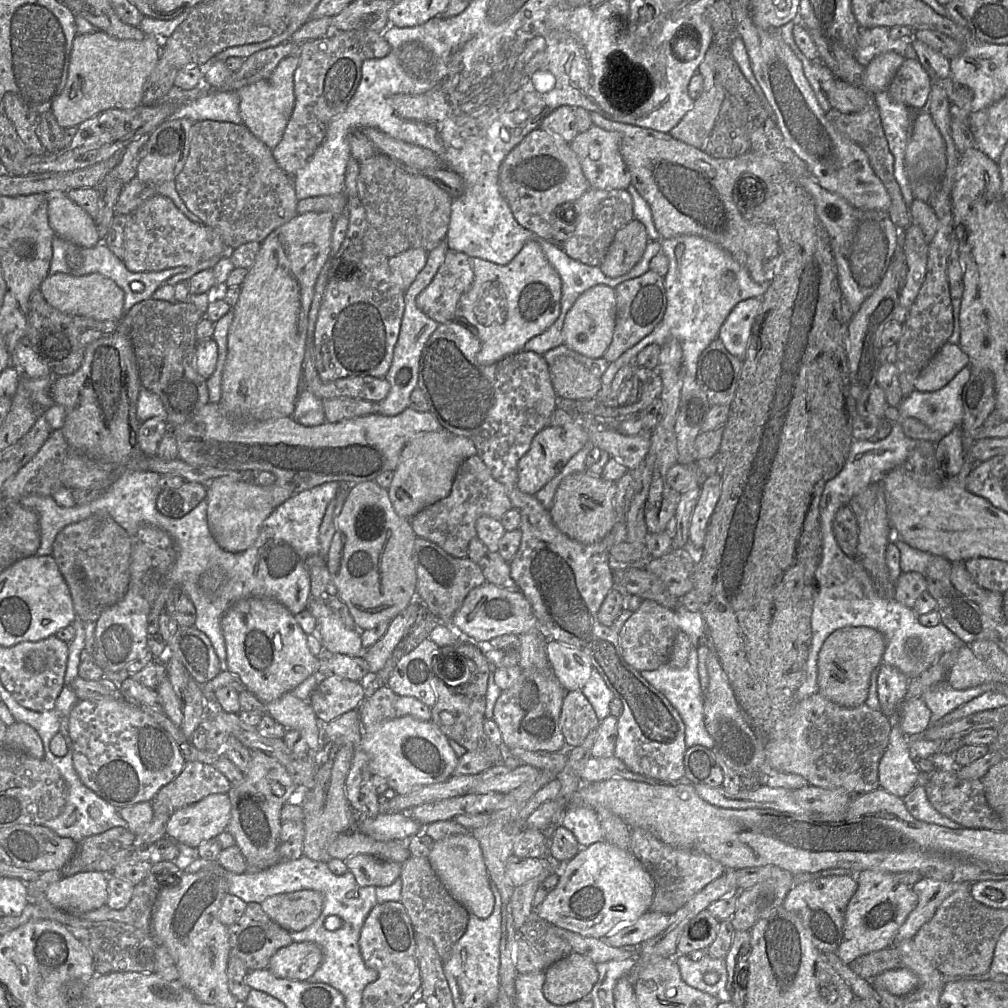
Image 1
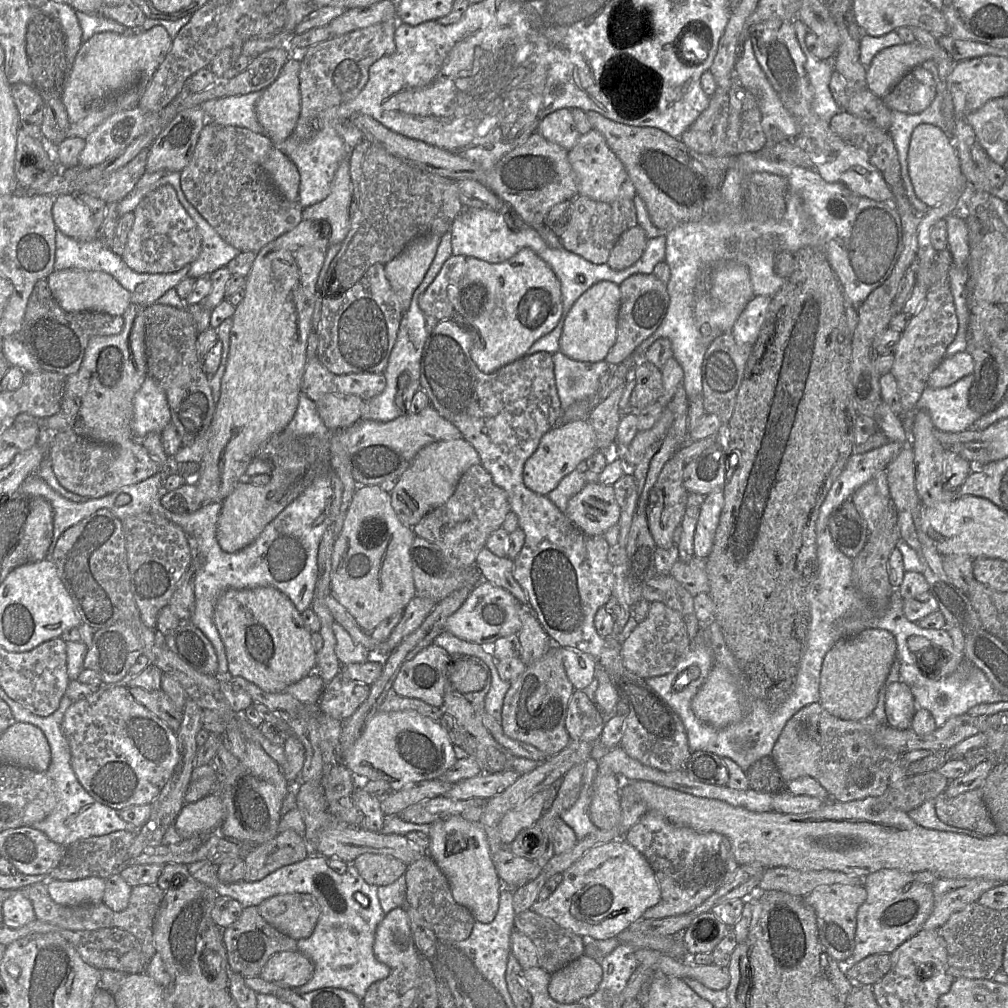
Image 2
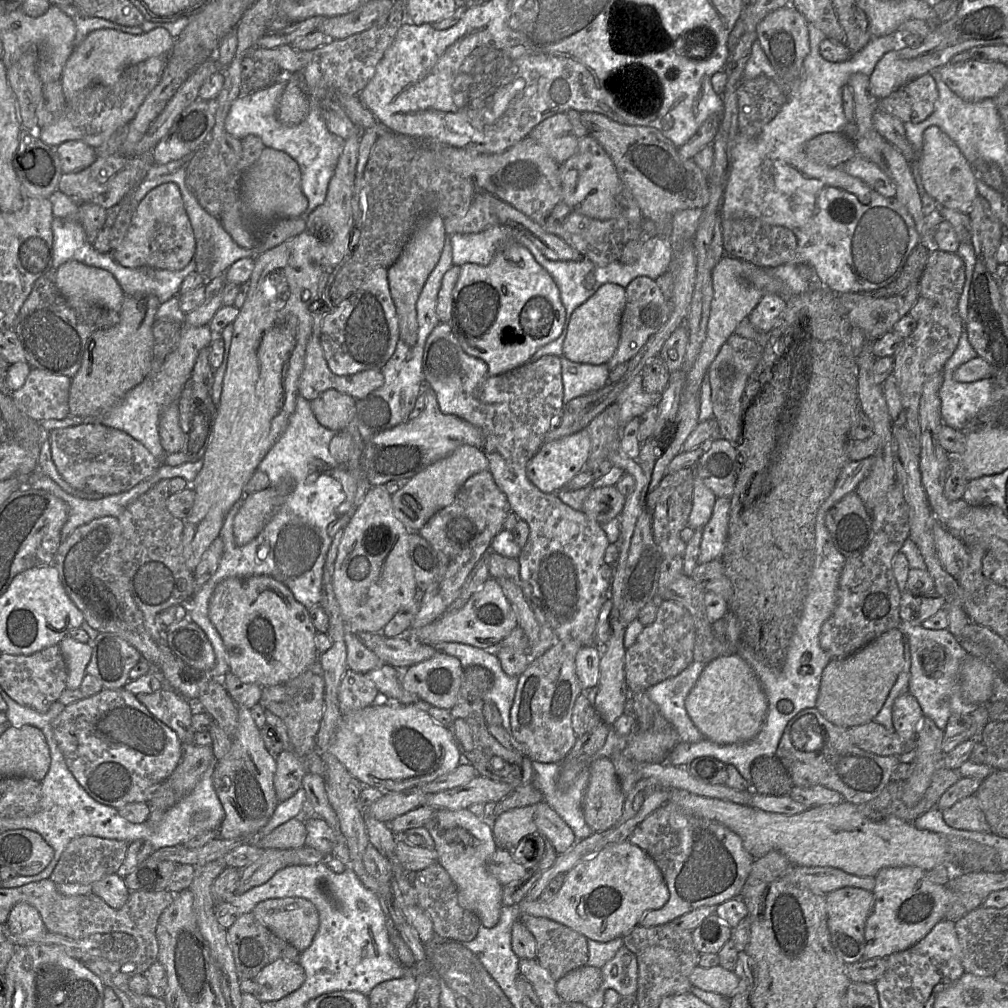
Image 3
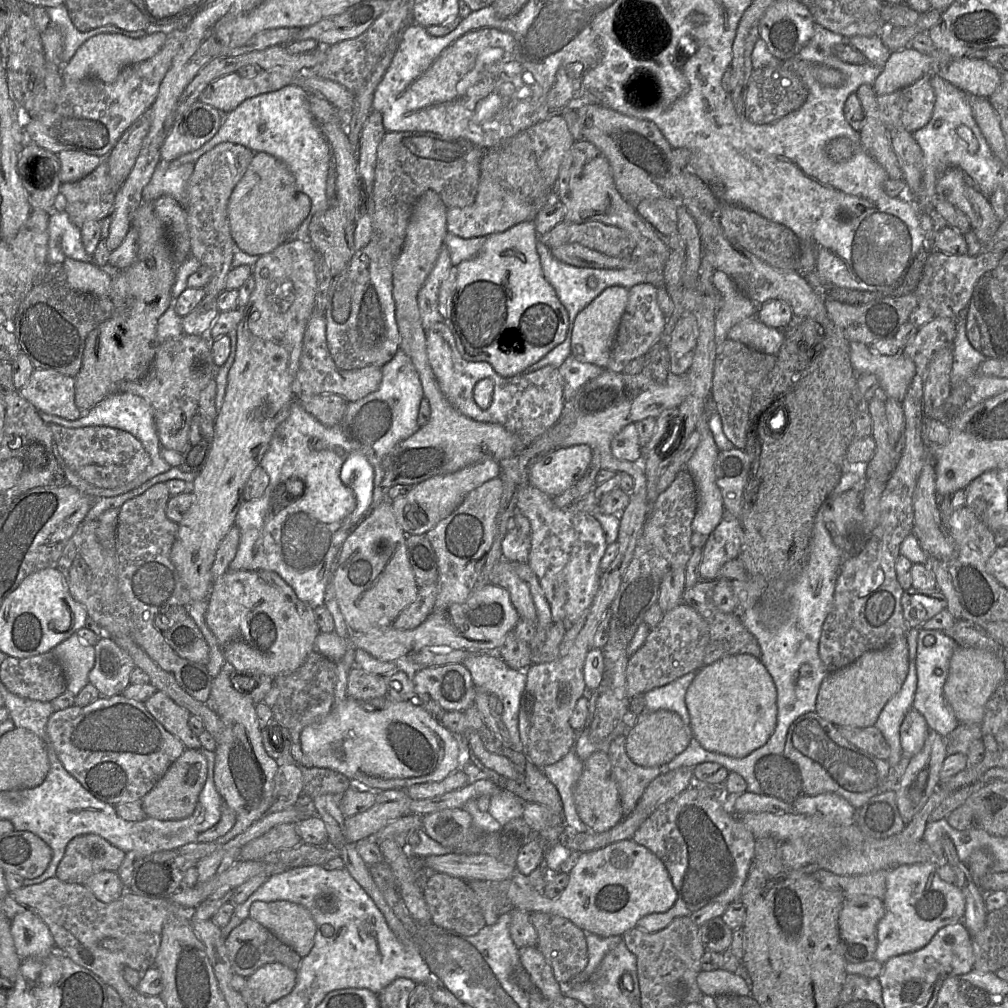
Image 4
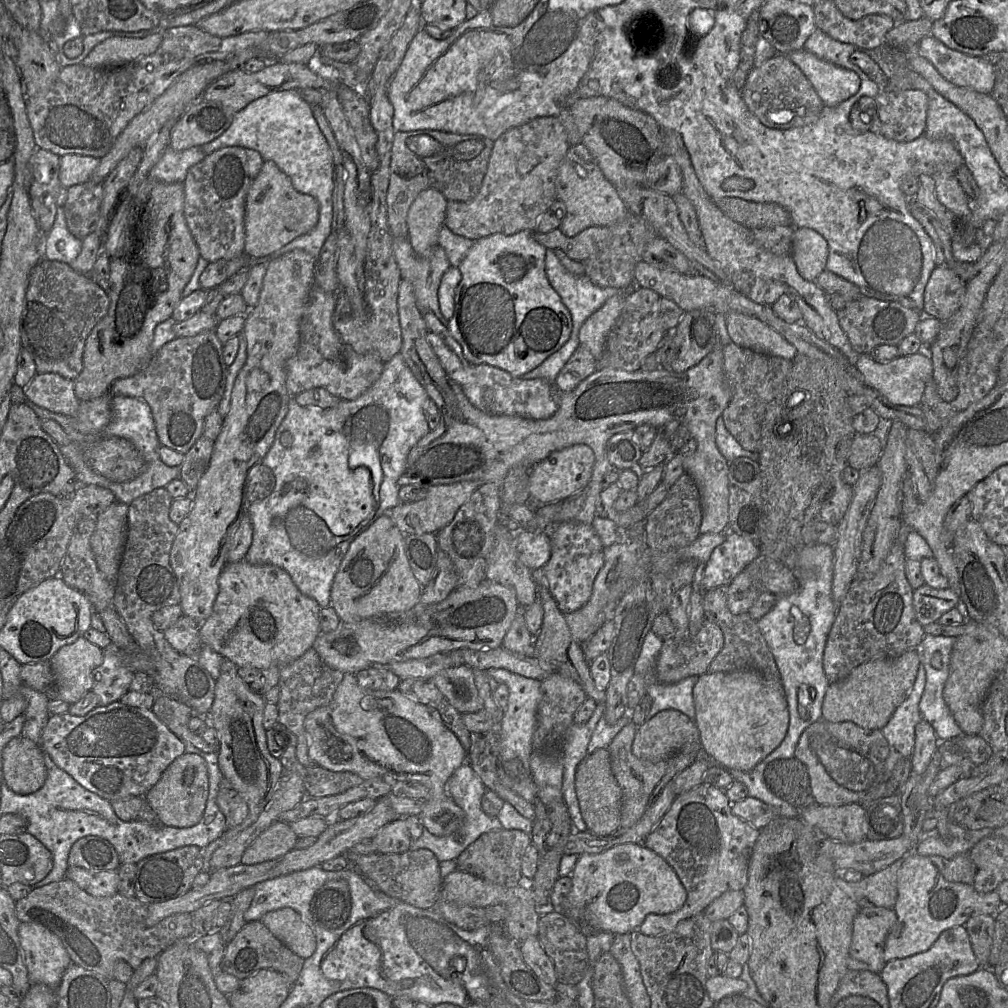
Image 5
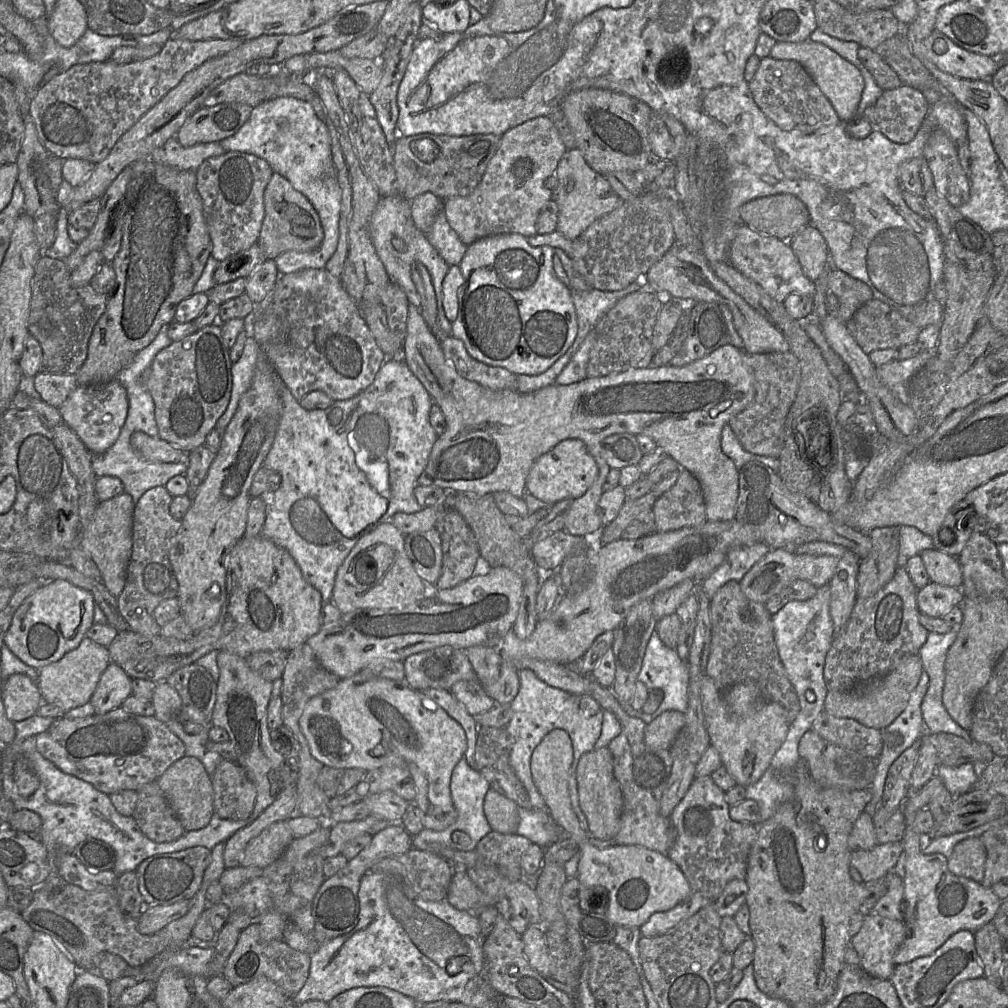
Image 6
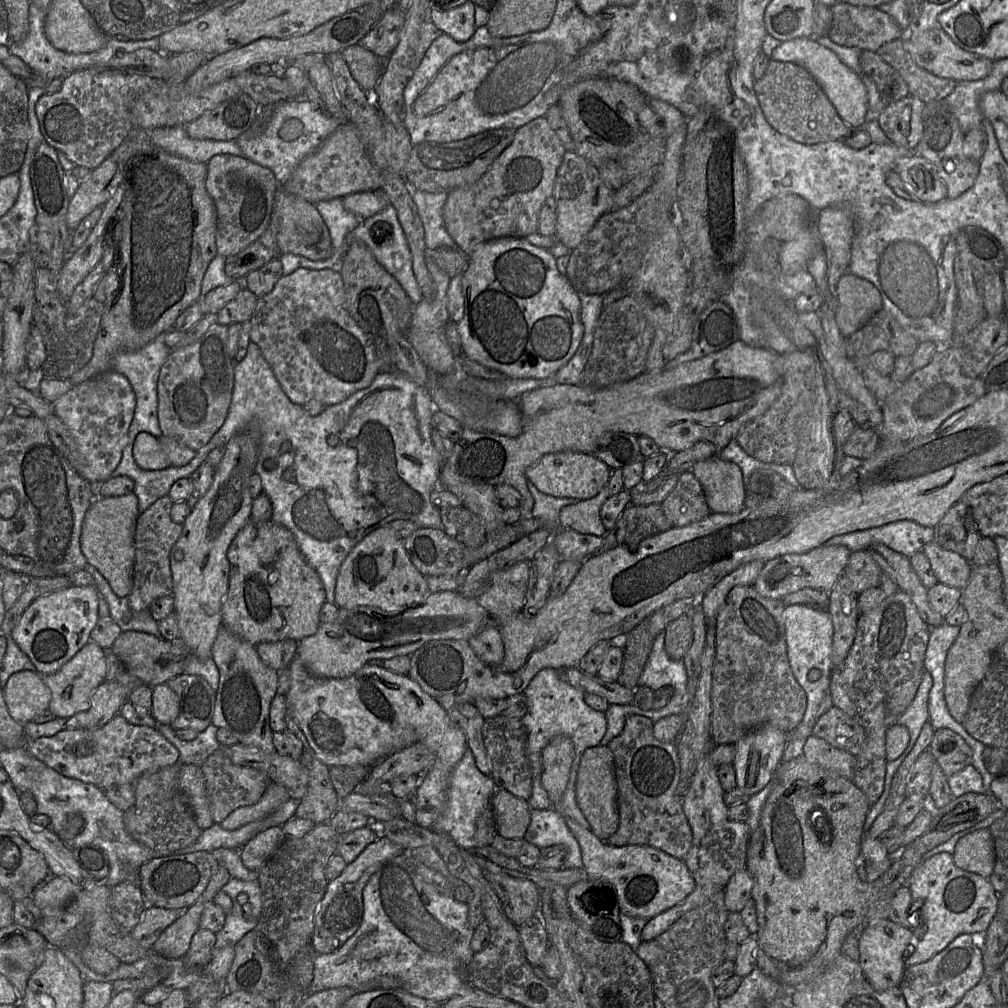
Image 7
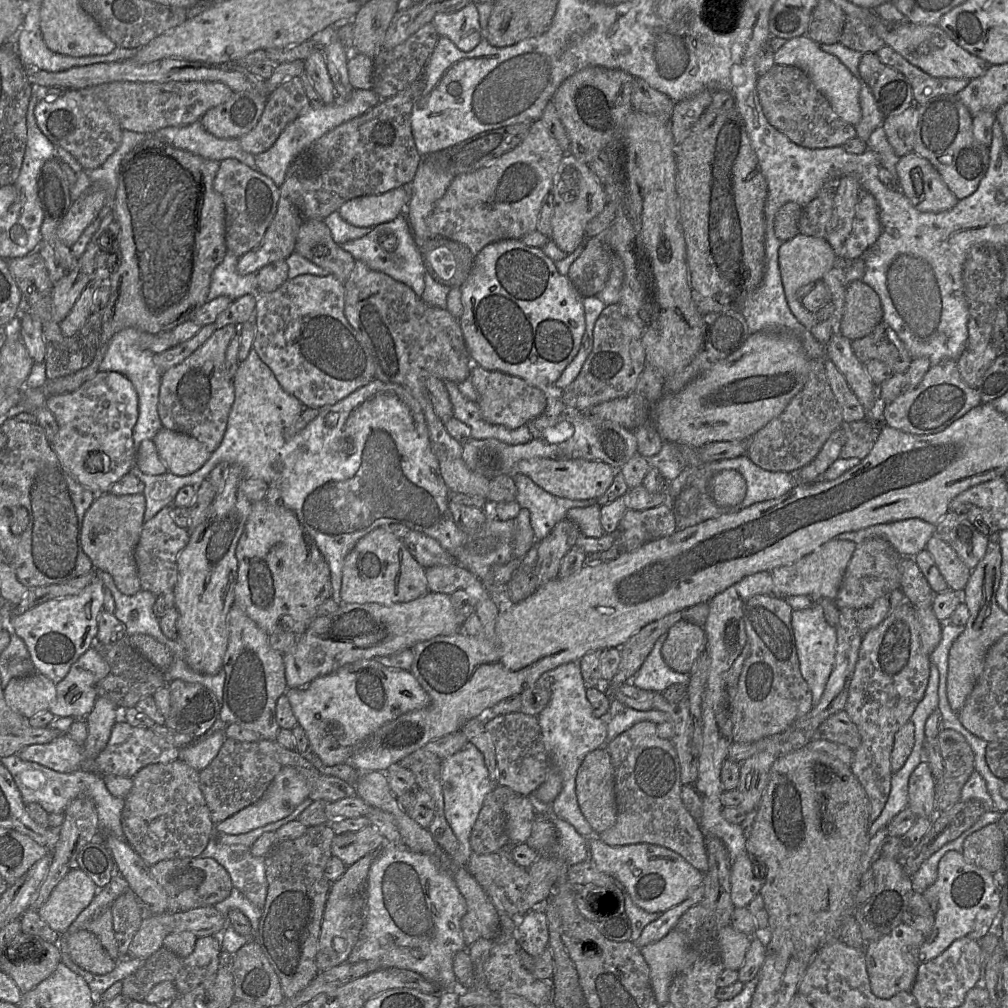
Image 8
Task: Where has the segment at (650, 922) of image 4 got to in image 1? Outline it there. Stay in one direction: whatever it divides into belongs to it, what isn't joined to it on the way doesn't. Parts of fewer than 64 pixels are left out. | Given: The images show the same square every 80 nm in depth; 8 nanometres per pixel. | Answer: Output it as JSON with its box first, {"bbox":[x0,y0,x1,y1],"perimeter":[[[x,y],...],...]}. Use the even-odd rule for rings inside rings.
{"bbox":[629,828,726,914],"perimeter":[[[631,828],[629,850],[653,877],[655,893],[649,910],[654,912],[675,914],[696,893],[726,871],[721,863],[708,855],[668,845],[643,828]]]}

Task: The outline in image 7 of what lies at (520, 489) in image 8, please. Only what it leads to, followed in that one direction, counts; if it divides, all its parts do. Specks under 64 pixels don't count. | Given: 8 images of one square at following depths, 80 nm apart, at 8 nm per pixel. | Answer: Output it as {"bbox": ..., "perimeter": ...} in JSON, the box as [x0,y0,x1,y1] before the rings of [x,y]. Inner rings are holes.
{"bbox":[527,480,579,532],"perimeter":[[[527,480],[527,488],[533,498],[532,515],[540,522],[540,527],[554,532],[560,529],[559,513],[564,506],[574,504],[579,500],[573,498],[559,498],[542,493]]]}

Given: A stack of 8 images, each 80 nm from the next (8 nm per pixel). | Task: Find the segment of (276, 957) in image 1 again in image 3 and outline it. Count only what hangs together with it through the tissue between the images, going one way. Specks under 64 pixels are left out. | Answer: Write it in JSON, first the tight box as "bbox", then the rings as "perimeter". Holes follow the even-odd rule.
{"bbox":[253,959,305,1002],"perimeter":[[[277,959],[253,979],[257,990],[253,993],[260,1002],[277,1001],[297,990],[305,981],[305,972],[299,963]]]}

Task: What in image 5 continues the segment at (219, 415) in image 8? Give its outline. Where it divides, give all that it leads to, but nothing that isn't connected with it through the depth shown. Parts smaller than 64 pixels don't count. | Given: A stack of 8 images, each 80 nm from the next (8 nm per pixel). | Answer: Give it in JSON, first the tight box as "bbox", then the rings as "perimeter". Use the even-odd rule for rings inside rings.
{"bbox":[108,329,228,454],"perimeter":[[[214,329],[167,342],[152,356],[142,371],[116,380],[108,393],[147,402],[160,445],[184,454],[203,436],[205,417],[217,409],[223,398],[228,367],[223,356],[223,343]]]}

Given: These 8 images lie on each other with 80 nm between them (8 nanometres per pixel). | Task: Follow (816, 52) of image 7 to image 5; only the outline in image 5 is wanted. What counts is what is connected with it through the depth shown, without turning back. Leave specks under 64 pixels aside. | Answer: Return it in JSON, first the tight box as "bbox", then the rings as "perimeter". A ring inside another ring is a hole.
{"bbox":[785,49,861,107],"perimeter":[[[804,49],[785,54],[810,81],[825,106],[833,107],[854,96],[861,84],[859,76],[846,68],[823,60]]]}

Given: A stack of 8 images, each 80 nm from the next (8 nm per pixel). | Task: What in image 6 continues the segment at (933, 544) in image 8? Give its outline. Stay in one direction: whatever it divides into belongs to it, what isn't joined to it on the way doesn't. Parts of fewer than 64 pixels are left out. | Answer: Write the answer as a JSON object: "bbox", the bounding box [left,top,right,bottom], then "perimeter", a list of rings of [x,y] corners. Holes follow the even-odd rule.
{"bbox":[920,548,963,589],"perimeter":[[[934,548],[926,549],[920,555],[932,583],[961,589],[963,574],[957,557]]]}

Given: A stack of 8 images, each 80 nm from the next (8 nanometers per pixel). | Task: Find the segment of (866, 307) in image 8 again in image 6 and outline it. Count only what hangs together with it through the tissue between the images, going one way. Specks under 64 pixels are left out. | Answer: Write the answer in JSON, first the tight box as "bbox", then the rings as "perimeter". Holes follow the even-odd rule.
{"bbox":[828,268,874,324],"perimeter":[[[835,268],[829,271],[828,289],[839,299],[837,317],[845,324],[862,305],[874,299],[873,292],[866,283]]]}

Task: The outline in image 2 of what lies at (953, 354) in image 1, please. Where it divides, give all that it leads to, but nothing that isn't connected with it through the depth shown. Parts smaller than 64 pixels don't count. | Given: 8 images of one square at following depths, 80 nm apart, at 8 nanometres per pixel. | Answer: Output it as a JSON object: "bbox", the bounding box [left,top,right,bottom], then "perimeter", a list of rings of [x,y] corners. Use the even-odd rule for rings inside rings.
{"bbox":[927,351,973,389],"perimeter":[[[966,351],[946,356],[929,375],[927,387],[939,389],[951,386],[964,376],[973,374],[973,371],[973,358]]]}

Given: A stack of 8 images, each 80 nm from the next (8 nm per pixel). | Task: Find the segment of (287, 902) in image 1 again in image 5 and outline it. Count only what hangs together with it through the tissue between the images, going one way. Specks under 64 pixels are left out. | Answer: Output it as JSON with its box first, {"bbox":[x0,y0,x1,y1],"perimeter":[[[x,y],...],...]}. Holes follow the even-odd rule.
{"bbox":[261,908,316,959],"perimeter":[[[281,908],[266,913],[261,922],[286,947],[303,959],[316,950],[316,936],[312,925],[292,908]]]}

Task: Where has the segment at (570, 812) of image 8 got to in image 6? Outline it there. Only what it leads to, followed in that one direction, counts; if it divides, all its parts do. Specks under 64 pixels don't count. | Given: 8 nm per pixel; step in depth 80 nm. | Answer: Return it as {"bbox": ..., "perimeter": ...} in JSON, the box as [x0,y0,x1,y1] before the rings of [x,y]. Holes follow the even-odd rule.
{"bbox":[506,669,604,830],"perimeter":[[[528,669],[519,670],[518,677],[519,691],[511,702],[513,716],[506,725],[506,730],[513,739],[510,765],[528,792],[532,807],[535,809],[546,809],[545,800],[533,780],[531,770],[532,754],[539,743],[551,731],[555,729],[564,729],[567,731],[573,746],[573,762],[569,771],[568,780],[571,805],[582,828],[588,830],[589,825],[579,802],[577,767],[582,755],[594,749],[595,743],[601,735],[604,710],[600,709],[595,715],[587,717],[580,708],[581,696],[548,685],[539,679],[533,671]]]}

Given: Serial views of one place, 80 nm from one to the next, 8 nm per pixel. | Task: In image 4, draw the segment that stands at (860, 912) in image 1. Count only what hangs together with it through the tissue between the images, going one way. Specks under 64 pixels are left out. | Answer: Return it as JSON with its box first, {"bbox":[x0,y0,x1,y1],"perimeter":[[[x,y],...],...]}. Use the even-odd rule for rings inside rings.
{"bbox":[874,862,966,963],"perimeter":[[[938,862],[897,865],[888,869],[886,892],[882,900],[885,914],[877,925],[877,948],[874,958],[885,963],[893,956],[914,952],[926,946],[936,932],[944,926],[962,922],[966,902],[962,891],[954,883],[943,881],[938,873]]]}

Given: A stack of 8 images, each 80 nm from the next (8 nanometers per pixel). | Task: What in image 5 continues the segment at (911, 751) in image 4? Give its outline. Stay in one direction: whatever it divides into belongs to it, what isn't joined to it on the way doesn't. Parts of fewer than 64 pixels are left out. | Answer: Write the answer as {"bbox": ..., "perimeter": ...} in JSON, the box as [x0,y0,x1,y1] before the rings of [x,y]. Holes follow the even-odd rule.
{"bbox":[910,719,938,774],"perimeter":[[[922,719],[915,727],[915,745],[910,757],[913,773],[921,774],[926,770],[938,746],[934,729]]]}

